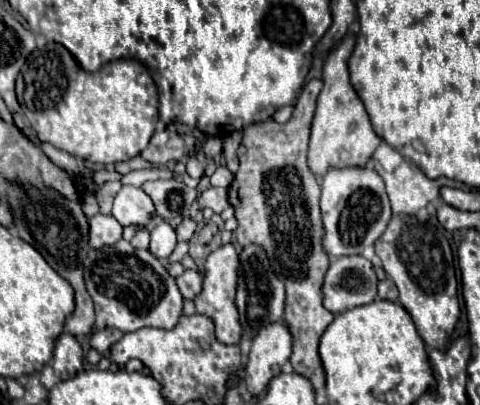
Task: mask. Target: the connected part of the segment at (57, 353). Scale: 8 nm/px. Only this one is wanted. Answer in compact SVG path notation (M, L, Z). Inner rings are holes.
M64 331L56 341L52 369L60 379L70 379L76 375L76 369L72 363L82 363L82 359L84 359L84 353L78 339L72 333Z

